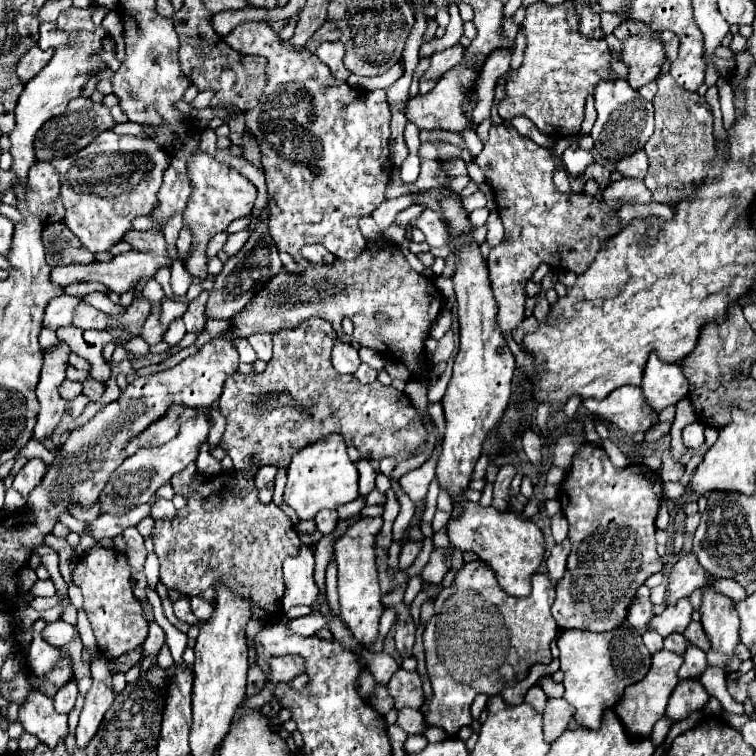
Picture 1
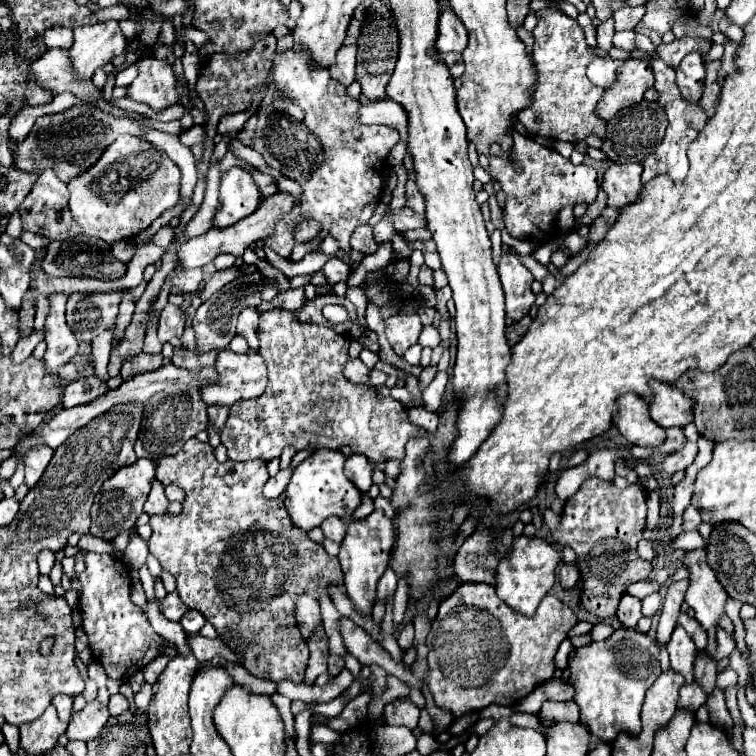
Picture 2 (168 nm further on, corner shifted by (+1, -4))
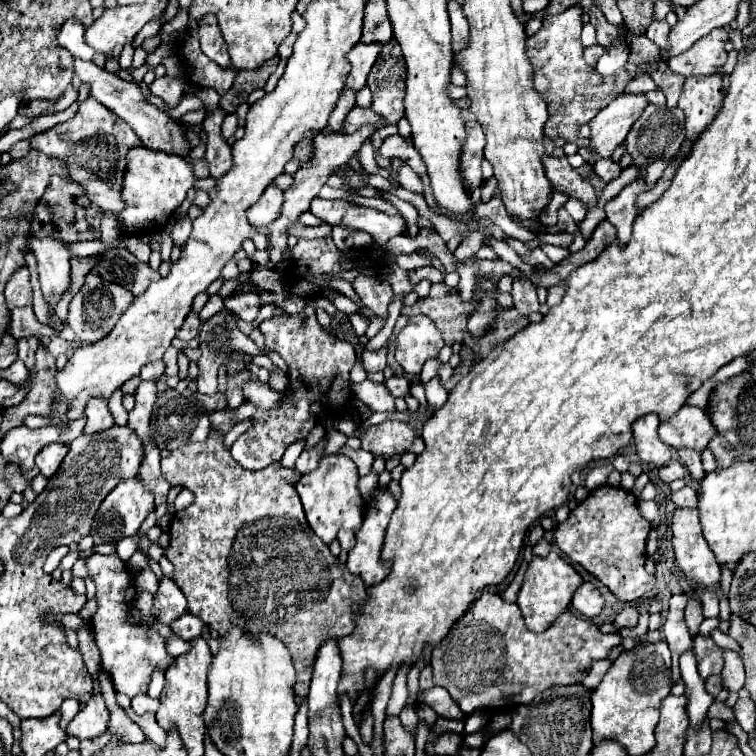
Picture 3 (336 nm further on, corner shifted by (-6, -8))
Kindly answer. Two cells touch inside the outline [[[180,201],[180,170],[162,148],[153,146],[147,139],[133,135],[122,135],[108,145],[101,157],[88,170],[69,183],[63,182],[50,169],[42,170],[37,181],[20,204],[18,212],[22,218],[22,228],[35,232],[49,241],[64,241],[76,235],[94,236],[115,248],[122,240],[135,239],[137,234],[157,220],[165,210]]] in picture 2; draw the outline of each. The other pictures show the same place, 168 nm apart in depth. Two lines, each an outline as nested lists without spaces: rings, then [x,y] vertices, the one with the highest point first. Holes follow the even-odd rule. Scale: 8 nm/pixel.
[[[122,135],[108,145],[101,157],[88,170],[67,183],[70,192],[69,208],[80,228],[80,234],[94,236],[115,248],[122,240],[135,239],[137,234],[157,220],[165,210],[180,201],[180,170],[162,148],[153,146],[147,139],[133,135]]]
[[[50,169],[42,170],[37,181],[20,204],[18,212],[22,218],[22,228],[25,231],[35,232],[49,239],[49,241],[64,241],[80,234],[80,228],[74,221],[69,208],[70,192],[67,183],[55,175]]]

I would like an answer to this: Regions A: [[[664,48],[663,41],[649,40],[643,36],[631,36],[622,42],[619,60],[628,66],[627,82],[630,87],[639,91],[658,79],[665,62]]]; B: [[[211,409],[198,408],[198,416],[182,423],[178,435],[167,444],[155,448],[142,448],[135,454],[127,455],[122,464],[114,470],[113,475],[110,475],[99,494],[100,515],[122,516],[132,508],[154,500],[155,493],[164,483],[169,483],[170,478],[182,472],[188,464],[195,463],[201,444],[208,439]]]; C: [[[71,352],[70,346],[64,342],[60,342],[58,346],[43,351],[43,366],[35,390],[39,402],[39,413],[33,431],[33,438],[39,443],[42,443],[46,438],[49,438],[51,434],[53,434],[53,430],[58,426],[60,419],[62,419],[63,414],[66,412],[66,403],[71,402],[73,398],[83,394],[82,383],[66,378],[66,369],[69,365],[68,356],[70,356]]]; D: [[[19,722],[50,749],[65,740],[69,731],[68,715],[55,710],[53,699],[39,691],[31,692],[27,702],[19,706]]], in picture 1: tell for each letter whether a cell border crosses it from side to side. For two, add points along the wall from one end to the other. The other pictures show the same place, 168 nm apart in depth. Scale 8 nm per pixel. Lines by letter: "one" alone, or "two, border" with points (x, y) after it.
A: one
B: one
C: two, border (67, 379), (58, 387), (59, 395), (67, 401)
D: one

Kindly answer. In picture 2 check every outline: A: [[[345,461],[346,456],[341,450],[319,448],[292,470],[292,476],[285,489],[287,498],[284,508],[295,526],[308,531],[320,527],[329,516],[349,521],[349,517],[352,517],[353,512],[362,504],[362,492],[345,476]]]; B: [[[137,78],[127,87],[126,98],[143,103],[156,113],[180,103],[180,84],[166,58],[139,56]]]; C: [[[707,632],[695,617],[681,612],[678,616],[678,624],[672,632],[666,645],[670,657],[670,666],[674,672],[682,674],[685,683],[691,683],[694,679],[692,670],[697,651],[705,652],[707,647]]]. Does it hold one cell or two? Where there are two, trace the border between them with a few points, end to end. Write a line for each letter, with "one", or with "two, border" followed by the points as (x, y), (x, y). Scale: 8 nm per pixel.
A: one
B: one
C: two, border (678, 622), (689, 636), (698, 650)

